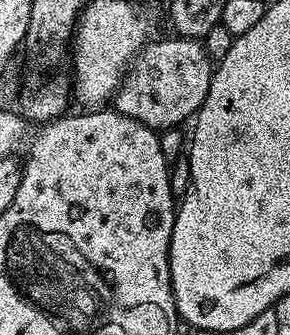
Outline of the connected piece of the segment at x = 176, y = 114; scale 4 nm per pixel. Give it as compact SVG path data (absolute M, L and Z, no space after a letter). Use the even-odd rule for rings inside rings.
M174 39L148 43L136 55L113 97L114 111L156 130L179 128L194 117L209 94L213 60L200 41Z

